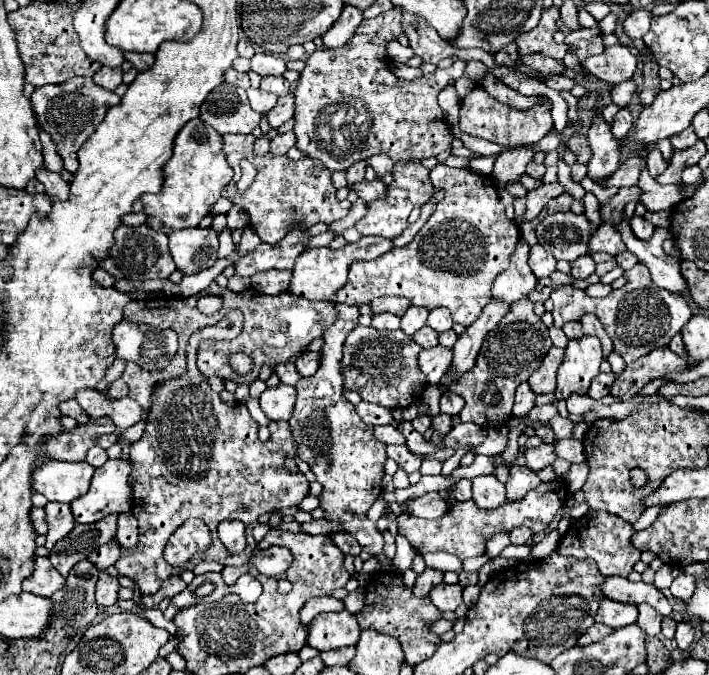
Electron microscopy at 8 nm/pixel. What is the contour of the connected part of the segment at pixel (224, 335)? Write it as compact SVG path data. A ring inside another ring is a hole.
M229 312L219 324L205 326L203 330L199 330L197 334L193 334L189 338L189 344L187 344L187 374L179 376L179 378L165 380L157 386L157 390L153 392L153 406L151 406L149 416L147 416L147 428L141 436L141 440L131 444L131 454L129 454L129 458L133 460L133 472L131 472L131 478L129 478L129 484L133 488L133 508L131 508L131 512L139 522L139 544L137 544L135 552L131 552L131 554L123 552L121 558L115 562L115 568L119 570L119 574L137 580L143 594L155 594L167 578L181 576L181 572L185 570L193 571L196 565L202 561L198 554L208 554L211 562L219 562L223 566L225 564L231 564L231 566L251 564L265 576L281 576L281 574L285 574L285 570L293 562L293 556L291 556L289 550L265 550L265 552L257 550L257 542L251 536L251 530L253 530L257 518L263 512L269 512L269 510L275 510L275 508L299 506L299 502L309 492L309 482L305 480L303 474L289 474L287 470L283 470L283 456L291 448L289 424L287 422L269 422L271 440L261 442L257 438L257 428L259 426L251 418L247 406L237 404L237 402L225 404L219 398L219 394L215 394L209 388L207 378L197 368L197 350L199 350L199 344L203 340L207 340L207 338L209 340L229 340L229 338L237 338L239 332L241 332L241 312ZM185 518L201 518L209 526L212 545L205 550L205 553L192 556L182 568L171 568L163 560L163 548L165 548L169 536L173 534L173 530L177 530L185 522ZM225 518L237 518L241 522L245 522L245 526L247 526L249 546L241 554L229 556L229 552L225 550L225 546L218 538L217 524Z

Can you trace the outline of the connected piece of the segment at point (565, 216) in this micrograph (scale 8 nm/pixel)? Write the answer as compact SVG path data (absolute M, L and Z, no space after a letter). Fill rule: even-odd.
M555 212L537 226L539 244L549 250L557 260L573 262L587 254L591 238L591 222L585 214Z

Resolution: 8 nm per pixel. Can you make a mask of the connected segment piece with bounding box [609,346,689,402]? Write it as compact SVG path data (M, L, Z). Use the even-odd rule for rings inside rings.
M667 346L657 348L649 354L645 354L645 358L637 358L637 362L633 362L633 366L627 364L627 368L615 376L615 382L613 382L609 394L617 402L631 400L651 380L673 374L673 372L685 372L687 368L689 368L689 364L683 358L679 358L675 352L671 352Z

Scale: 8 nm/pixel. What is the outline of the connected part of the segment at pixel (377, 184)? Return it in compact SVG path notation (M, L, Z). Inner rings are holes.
M373 180L373 182L359 182L359 184L349 184L347 188L355 188L359 198L371 202L371 200L377 200L377 198L385 198L387 194L387 186L381 182L381 180Z

